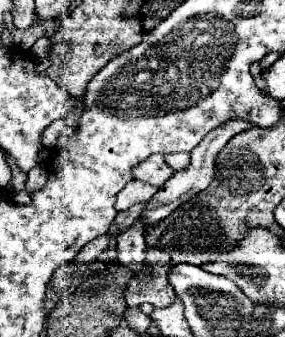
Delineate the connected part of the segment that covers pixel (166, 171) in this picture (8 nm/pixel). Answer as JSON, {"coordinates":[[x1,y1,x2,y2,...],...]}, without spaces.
{"coordinates":[[153,154,133,170,133,178,145,180,145,182,159,188,173,176,173,172,175,170,171,166,167,166,163,154]]}

